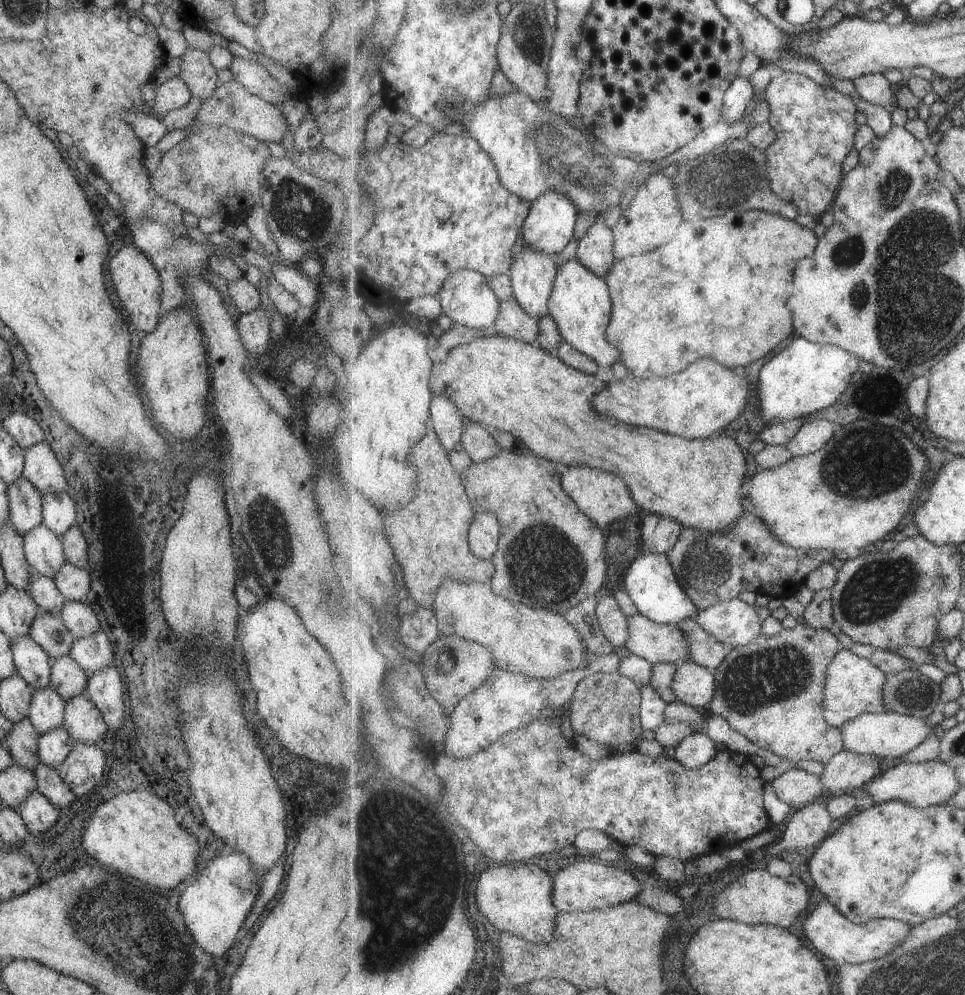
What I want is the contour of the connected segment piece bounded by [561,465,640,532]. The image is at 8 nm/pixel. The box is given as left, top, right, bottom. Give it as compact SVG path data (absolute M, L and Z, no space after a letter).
M586 465L577 467L563 467L562 485L565 492L578 504L578 507L591 519L603 532L613 522L625 520L633 514L640 513L639 505L623 477L611 474L601 469L591 469Z

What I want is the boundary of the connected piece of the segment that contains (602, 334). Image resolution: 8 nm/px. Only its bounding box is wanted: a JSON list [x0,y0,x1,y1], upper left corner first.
[550,256,621,368]

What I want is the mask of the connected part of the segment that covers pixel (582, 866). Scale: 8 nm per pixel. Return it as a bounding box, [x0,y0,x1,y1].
[554,858,646,913]

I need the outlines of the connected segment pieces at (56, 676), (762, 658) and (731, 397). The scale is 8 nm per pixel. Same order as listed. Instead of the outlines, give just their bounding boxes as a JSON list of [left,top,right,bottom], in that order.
[[50,656,86,700],[707,623,845,764],[593,358,749,439]]

